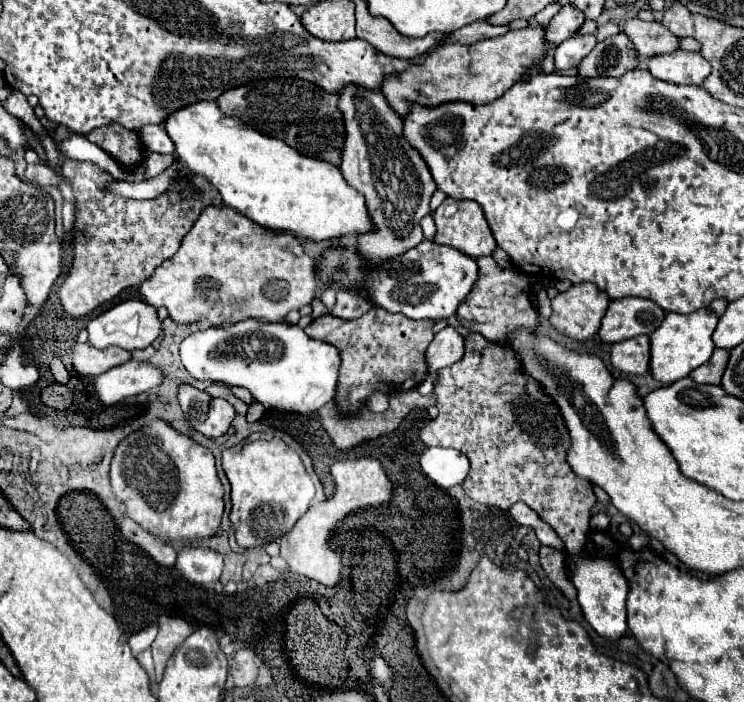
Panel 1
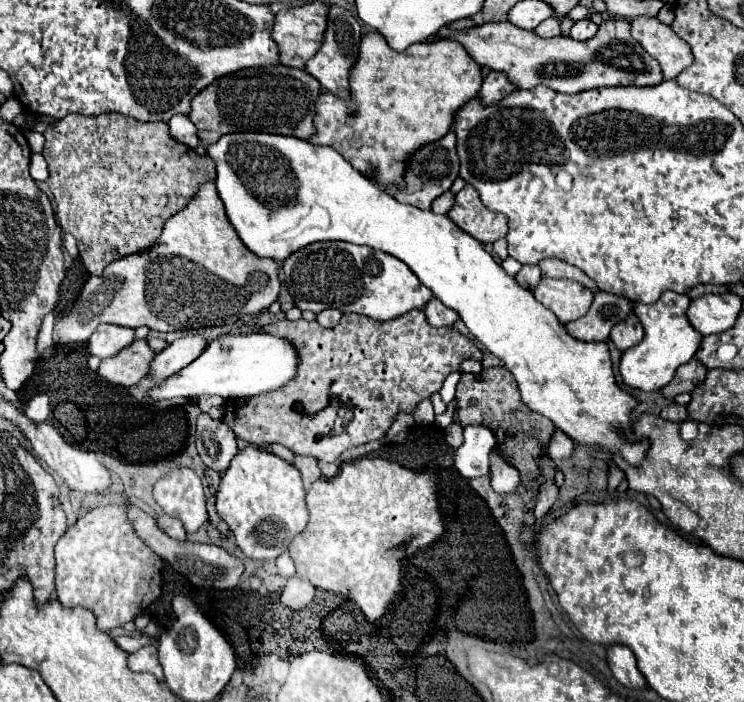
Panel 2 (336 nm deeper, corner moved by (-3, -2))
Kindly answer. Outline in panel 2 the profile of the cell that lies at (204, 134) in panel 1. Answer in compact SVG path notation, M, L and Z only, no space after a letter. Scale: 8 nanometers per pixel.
M235 132L223 134L215 146L207 146L207 156L211 156L217 166L215 186L225 204L227 218L237 230L241 242L253 254L283 262L287 256L313 242L345 240L351 244L365 244L403 260L415 276L433 290L435 298L439 298L447 308L455 308L469 332L505 364L517 382L523 404L531 408L531 412L549 418L555 428L567 434L573 442L599 448L599 452L609 460L619 456L631 466L643 464L651 444L643 438L629 442L629 434L633 432L631 414L639 406L639 400L617 386L607 344L579 342L567 334L567 328L549 308L543 308L529 290L523 290L515 278L507 276L491 254L485 252L483 244L463 232L447 216L397 202L355 170L337 150L315 146L309 140L265 132Z

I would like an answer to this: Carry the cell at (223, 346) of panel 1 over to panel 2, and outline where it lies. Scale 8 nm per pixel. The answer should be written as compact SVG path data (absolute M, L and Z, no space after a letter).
M249 332L235 336L219 336L211 340L207 348L201 352L197 360L193 360L187 368L167 378L163 384L153 386L151 400L161 398L197 398L203 394L213 394L221 398L251 398L265 392L275 392L283 388L289 380L295 378L299 366L297 348L279 336L267 332Z

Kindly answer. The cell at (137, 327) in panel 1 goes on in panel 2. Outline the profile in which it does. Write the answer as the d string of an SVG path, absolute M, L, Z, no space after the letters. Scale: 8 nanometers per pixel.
M99 324L97 330L91 334L87 348L89 354L95 354L99 358L111 358L121 348L129 346L135 340L135 330L115 326L115 324Z

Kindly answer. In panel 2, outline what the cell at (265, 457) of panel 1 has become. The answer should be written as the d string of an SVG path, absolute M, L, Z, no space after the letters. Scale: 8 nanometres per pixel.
M245 448L223 474L217 490L217 514L227 522L237 546L251 560L273 560L307 526L301 472L287 460L259 448Z

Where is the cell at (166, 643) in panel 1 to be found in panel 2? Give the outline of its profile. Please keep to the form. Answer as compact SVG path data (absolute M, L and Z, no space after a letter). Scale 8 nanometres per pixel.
M145 646L145 648L129 654L129 668L133 672L149 672L157 680L163 680L163 670L161 670L155 646Z

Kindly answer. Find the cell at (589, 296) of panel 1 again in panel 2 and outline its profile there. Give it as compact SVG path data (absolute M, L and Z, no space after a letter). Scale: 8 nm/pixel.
M541 278L539 286L533 290L533 296L563 322L573 322L587 314L593 292L575 280L555 280Z

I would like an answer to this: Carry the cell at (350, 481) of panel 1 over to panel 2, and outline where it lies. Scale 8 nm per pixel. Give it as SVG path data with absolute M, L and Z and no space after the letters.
M359 458L343 464L335 478L317 480L307 492L309 522L289 546L289 556L297 566L297 574L315 588L351 598L369 620L381 618L387 604L393 600L393 572L403 572L401 560L429 546L443 534L435 486L433 468L425 474L415 474L385 458Z

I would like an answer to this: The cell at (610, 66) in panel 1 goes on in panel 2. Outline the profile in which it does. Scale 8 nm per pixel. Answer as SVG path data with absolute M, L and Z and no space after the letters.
M607 18L597 34L585 42L575 42L569 36L539 38L535 32L517 28L511 22L497 22L463 30L459 34L459 44L477 64L507 72L519 88L545 84L551 90L577 94L603 86L651 86L663 82L657 60L653 60L631 36L631 24L619 18Z

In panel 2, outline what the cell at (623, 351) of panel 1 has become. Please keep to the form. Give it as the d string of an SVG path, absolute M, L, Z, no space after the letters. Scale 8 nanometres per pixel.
M631 314L625 322L619 322L613 330L611 330L611 336L613 344L625 352L629 348L633 348L635 344L639 344L643 340L643 326L639 322L639 318L635 314Z

